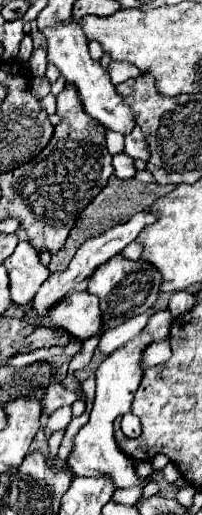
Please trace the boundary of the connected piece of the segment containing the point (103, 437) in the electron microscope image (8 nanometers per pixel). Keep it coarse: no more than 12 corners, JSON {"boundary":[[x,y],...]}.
{"boundary":[[140,334],[96,372],[96,400],[76,434],[68,466],[106,476],[114,488],[142,486],[116,444],[112,424],[140,386]]}

